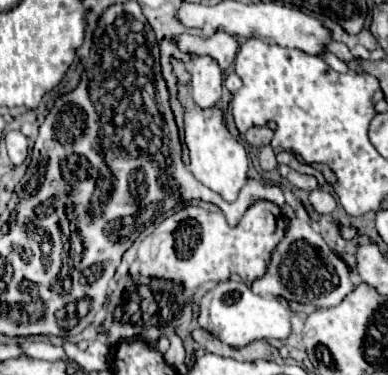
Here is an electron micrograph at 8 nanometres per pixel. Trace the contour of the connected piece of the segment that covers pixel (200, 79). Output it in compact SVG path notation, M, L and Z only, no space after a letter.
M201 56L193 60L191 68L191 96L199 108L213 108L223 90L223 72L215 60Z

